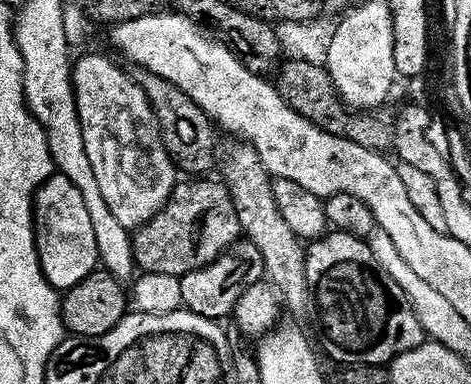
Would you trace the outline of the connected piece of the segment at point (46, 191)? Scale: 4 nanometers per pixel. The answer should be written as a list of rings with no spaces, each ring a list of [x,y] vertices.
[[[53,172],[47,177],[33,199],[33,221],[35,223],[35,247],[41,264],[41,272],[45,280],[56,291],[62,292],[77,284],[85,276],[89,276],[95,259],[98,259],[97,240],[93,240],[93,224],[89,221],[89,211],[85,209],[85,200],[81,200],[81,192],[77,184],[73,184],[63,174]]]

